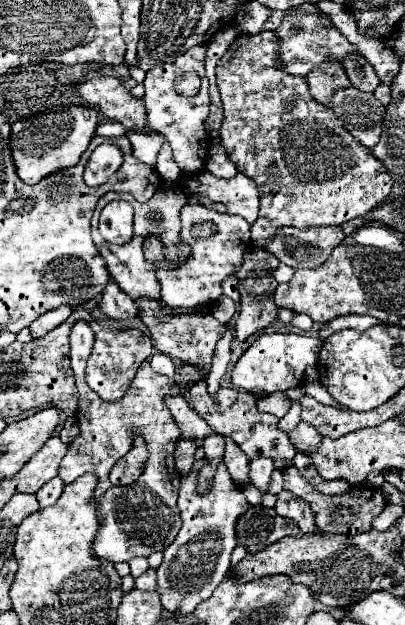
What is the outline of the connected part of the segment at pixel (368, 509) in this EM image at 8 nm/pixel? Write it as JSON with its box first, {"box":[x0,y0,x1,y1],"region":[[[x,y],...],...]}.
{"box":[283,466,386,536],"region":[[[290,466],[283,470],[284,489],[290,490],[294,496],[308,500],[308,504],[312,506],[314,518],[316,518],[316,526],[320,526],[322,532],[340,532],[340,534],[348,534],[348,536],[356,536],[360,532],[368,532],[372,526],[372,520],[386,508],[386,498],[380,492],[380,488],[370,488],[370,486],[352,486],[352,490],[348,490],[346,494],[338,494],[338,496],[326,496],[320,494],[318,490],[314,490],[302,476],[300,472]]]}

